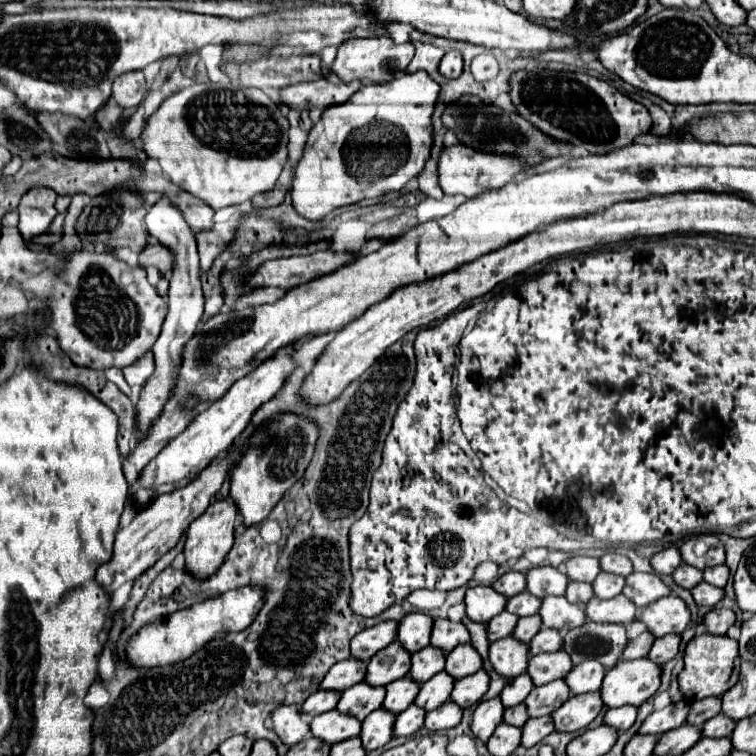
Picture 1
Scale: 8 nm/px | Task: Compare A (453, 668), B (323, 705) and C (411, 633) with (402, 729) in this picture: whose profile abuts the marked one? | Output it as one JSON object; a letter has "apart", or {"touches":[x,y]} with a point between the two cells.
{"A":"apart","B":"apart","C":"apart"}

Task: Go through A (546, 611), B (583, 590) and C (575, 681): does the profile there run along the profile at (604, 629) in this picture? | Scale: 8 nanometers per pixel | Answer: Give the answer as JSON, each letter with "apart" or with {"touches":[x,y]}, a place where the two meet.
{"A":{"touches":[575,626]},"B":"apart","C":{"touches":[594,660]}}

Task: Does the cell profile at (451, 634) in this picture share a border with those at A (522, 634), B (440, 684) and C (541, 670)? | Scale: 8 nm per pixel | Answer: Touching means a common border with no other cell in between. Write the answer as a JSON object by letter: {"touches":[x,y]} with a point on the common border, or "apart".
{"A":"apart","B":"apart","C":"apart"}

